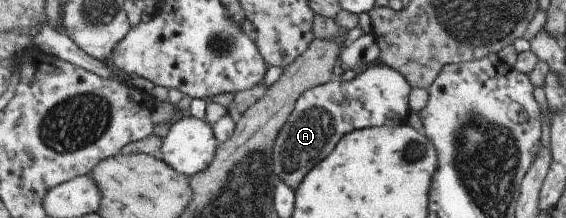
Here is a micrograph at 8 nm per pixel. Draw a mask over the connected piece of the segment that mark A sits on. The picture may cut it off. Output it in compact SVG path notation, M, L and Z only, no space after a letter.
M380 63L349 81L334 78L327 84L305 91L275 141L275 174L296 192L308 173L336 149L345 135L362 128L396 127L408 123L412 112L412 90L412 84L402 73L388 64Z

